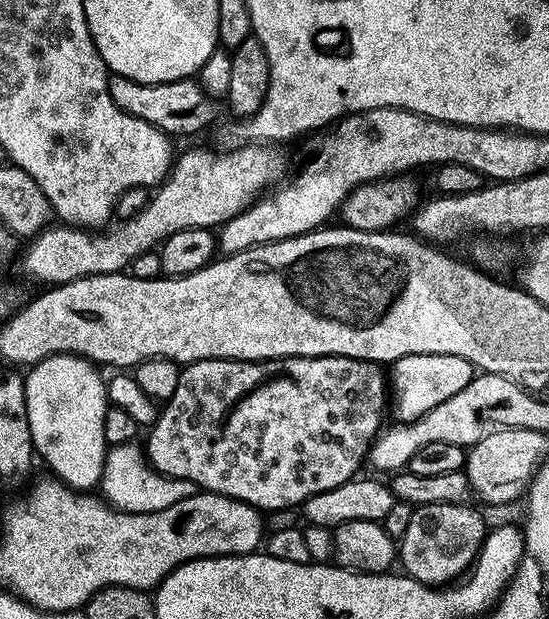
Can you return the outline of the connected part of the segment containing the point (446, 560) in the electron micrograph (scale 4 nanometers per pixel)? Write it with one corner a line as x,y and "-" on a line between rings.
419,505
413,510
407,530
400,538
400,565
404,568
405,576
416,579
431,587
442,587
455,579
461,578
475,564
476,554
481,546
482,538
488,532
488,524
477,513
464,505

